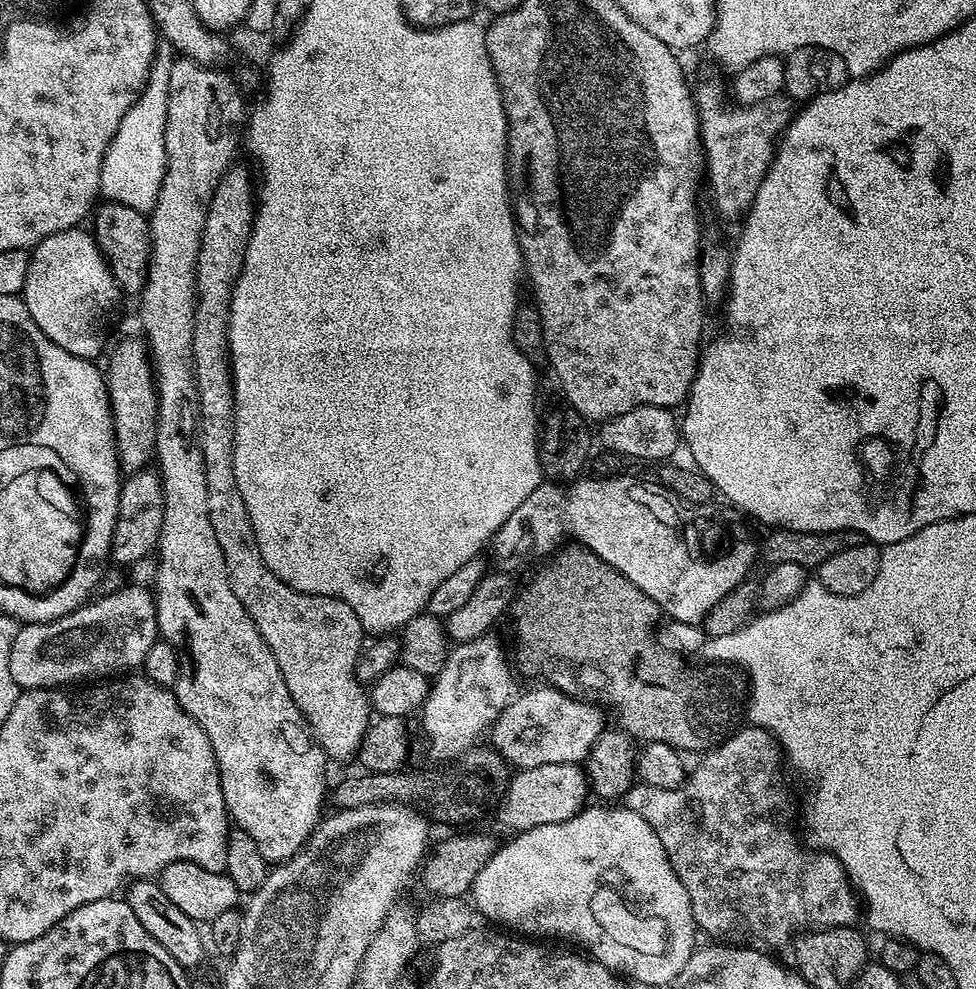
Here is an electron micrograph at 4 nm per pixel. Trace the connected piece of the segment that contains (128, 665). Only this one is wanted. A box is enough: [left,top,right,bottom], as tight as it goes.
[9,583,160,688]

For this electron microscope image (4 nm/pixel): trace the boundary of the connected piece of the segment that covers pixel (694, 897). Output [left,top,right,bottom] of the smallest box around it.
[622,726,862,953]

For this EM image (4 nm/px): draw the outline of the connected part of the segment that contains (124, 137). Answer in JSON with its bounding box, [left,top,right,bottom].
[100,55,172,213]

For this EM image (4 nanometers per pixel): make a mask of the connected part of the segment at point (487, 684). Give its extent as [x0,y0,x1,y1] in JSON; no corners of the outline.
[424,634,513,762]

